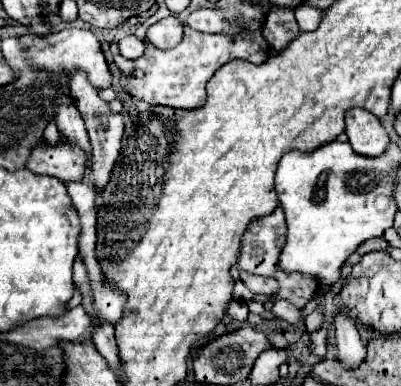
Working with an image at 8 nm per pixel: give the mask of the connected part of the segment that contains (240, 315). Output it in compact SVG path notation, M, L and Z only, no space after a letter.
M232 300L230 306L228 306L228 312L226 312L230 318L236 318L236 320L246 320L246 314L248 314L248 308L244 302L238 302L238 300Z

